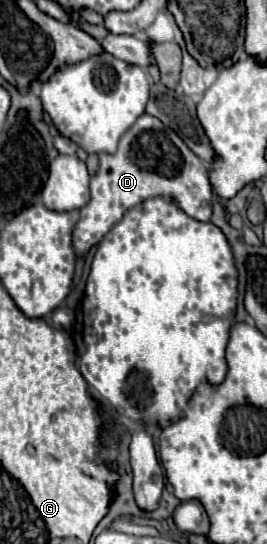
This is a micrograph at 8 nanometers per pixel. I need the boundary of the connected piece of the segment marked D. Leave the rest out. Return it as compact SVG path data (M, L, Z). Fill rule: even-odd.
M143 114L131 130L123 134L115 154L99 154L99 170L91 178L91 200L79 210L81 218L73 230L75 254L87 254L129 208L153 196L175 200L195 220L209 220L213 212L213 192L207 180L209 166L195 156L171 128L163 126L159 118Z

